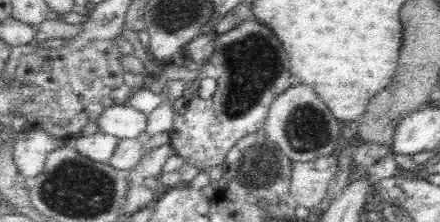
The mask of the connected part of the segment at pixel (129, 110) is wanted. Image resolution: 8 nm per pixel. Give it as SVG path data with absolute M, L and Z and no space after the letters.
M129 104L115 105L105 110L96 120L105 134L122 138L143 137L147 115Z

